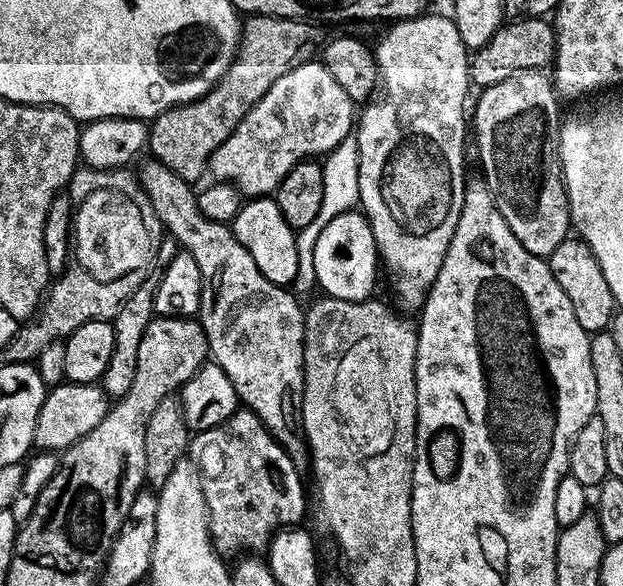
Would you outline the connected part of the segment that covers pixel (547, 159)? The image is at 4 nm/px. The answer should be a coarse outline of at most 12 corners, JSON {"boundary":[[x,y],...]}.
{"boundary":[[545,70],[471,110],[495,208],[549,259],[570,237],[559,95]]}

